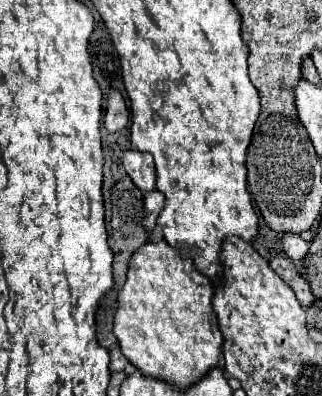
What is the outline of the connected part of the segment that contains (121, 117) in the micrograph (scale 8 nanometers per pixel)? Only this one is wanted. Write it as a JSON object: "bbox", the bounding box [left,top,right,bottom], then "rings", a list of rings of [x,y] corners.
{"bbox":[103,90,129,132],"rings":[[[113,90],[107,98],[107,106],[105,106],[105,118],[103,118],[103,124],[107,128],[107,132],[121,132],[127,128],[129,124],[129,110],[127,110],[127,104],[123,100],[123,96]]]}

